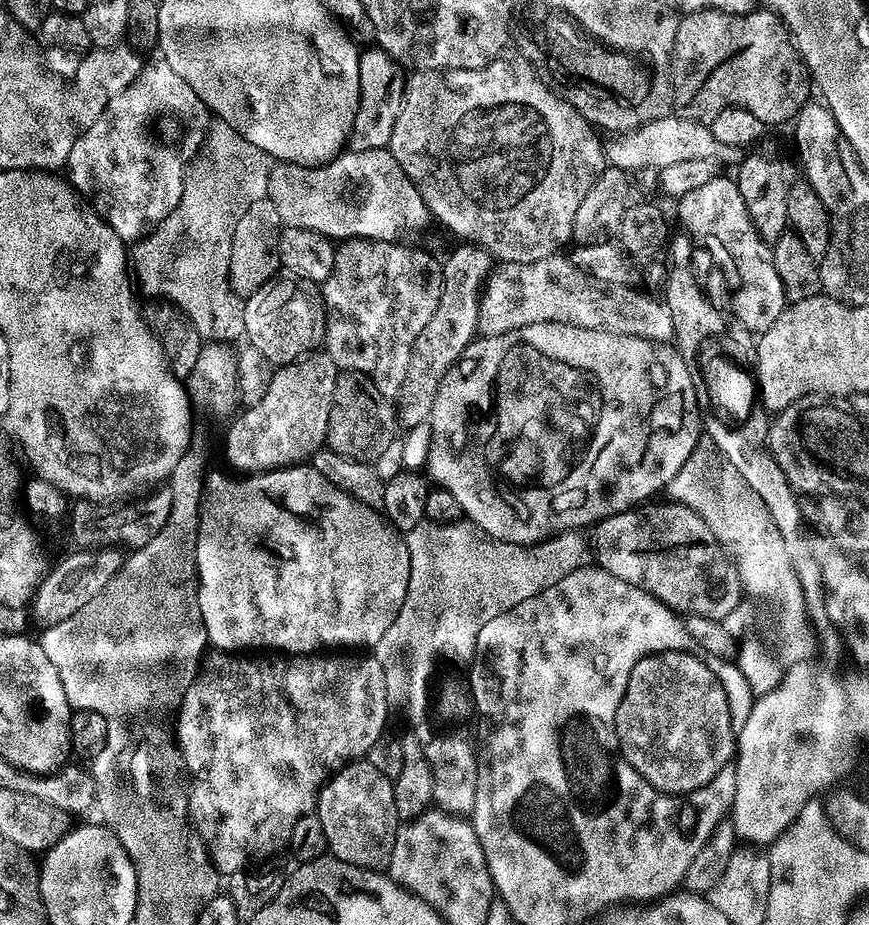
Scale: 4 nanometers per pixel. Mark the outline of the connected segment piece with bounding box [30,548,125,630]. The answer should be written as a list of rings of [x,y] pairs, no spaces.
[[[111,548],[101,550],[72,550],[69,556],[64,556],[60,561],[53,563],[49,567],[48,573],[44,576],[44,580],[36,588],[36,594],[31,601],[32,616],[30,612],[30,620],[40,627],[40,630],[47,630],[50,626],[58,626],[58,622],[66,622],[66,618],[70,618],[70,614],[78,614],[78,610],[82,610],[82,606],[86,606],[86,602],[96,598],[98,594],[102,594],[102,590],[106,586],[106,582],[110,582],[110,578],[114,578],[114,574],[118,574],[118,570],[124,567],[125,557],[119,551]]]

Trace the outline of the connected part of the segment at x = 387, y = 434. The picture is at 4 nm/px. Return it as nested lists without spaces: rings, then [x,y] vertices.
[[[341,371],[332,390],[326,447],[346,458],[371,464],[379,461],[379,456],[387,454],[395,432],[398,428],[394,423],[394,412],[385,396],[378,394],[365,376]]]

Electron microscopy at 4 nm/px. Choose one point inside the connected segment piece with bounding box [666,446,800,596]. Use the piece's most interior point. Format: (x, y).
(706, 484)

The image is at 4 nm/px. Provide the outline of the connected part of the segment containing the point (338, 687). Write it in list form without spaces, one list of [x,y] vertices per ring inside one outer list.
[[[212,650],[207,653],[199,661],[198,675],[193,679],[189,688],[184,692],[184,697],[180,699],[178,707],[174,712],[174,743],[179,751],[183,767],[192,775],[192,784],[190,780],[190,787],[187,789],[188,793],[188,818],[190,821],[191,831],[198,839],[204,843],[204,848],[208,851],[207,859],[210,861],[217,873],[223,874],[225,877],[232,876],[235,872],[243,872],[253,862],[264,862],[269,858],[276,858],[281,851],[282,853],[287,849],[290,842],[290,834],[294,830],[294,826],[302,819],[303,816],[310,816],[315,813],[316,800],[320,797],[320,789],[324,787],[324,783],[328,781],[332,773],[338,771],[339,768],[346,764],[352,763],[353,760],[363,760],[367,757],[370,746],[374,746],[374,742],[378,742],[380,736],[385,735],[388,724],[388,712],[390,713],[390,701],[388,699],[388,691],[386,690],[386,674],[382,670],[382,666],[378,663],[375,655],[372,654],[233,654],[230,652],[222,652],[219,650]]]

